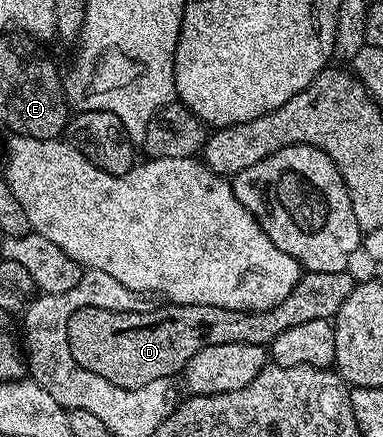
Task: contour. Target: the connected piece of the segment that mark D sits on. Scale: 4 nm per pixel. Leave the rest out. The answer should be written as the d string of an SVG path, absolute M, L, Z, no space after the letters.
M321 271L313 273L304 272L299 278L297 287L293 287L293 291L285 299L281 299L281 303L277 303L272 309L260 309L258 311L248 311L245 309L226 309L225 307L209 307L208 305L176 305L174 303L163 303L160 309L149 307L145 311L138 313L137 311L113 311L112 309L102 309L101 307L81 307L81 311L73 311L73 319L69 319L69 327L67 328L67 338L69 339L69 347L67 352L73 355L73 359L81 367L85 367L85 371L93 371L93 375L101 375L101 379L105 379L110 385L115 385L118 389L146 389L148 387L158 386L166 377L182 374L187 368L189 359L193 359L193 355L197 355L197 351L201 351L205 347L213 347L217 343L257 343L258 345L270 346L273 339L277 339L277 335L281 335L281 331L289 331L289 327L297 327L297 323L310 323L312 319L325 319L331 321L335 312L341 307L341 303L345 303L345 299L349 299L351 292L355 290L357 277L351 274L351 271Z

